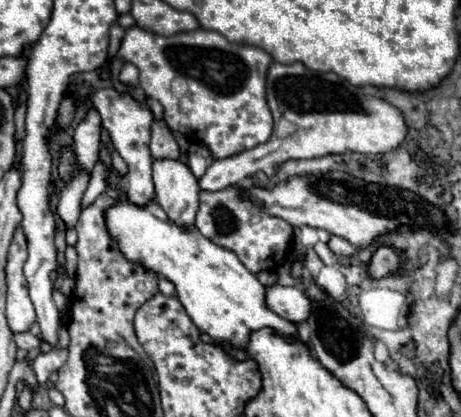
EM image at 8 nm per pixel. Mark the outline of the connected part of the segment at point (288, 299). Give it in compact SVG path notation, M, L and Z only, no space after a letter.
M271 286L267 288L267 304L281 318L291 322L303 322L311 316L313 304L309 296L297 286Z

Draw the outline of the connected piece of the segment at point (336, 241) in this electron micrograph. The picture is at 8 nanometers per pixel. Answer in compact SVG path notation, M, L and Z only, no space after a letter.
M331 236L331 240L329 240L329 244L327 244L335 254L339 254L339 256L353 256L353 254L357 254L359 250L355 250L347 240L343 240L343 238L339 238L339 236Z

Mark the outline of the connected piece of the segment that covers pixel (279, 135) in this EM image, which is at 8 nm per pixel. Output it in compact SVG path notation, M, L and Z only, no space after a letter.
M271 62L267 70L267 104L275 120L271 140L237 154L237 158L213 160L207 174L199 180L201 188L223 190L231 184L241 184L255 172L265 172L273 178L275 166L295 158L321 158L343 152L385 154L399 148L407 136L407 124L399 108L383 98L365 94L333 72L313 72L299 62Z

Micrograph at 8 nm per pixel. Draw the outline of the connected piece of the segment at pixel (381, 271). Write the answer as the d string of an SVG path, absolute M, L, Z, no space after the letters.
M381 246L373 264L371 264L371 276L373 278L383 278L387 274L393 274L393 272L399 272L401 268L401 252L399 250L391 250L391 248L385 248Z

